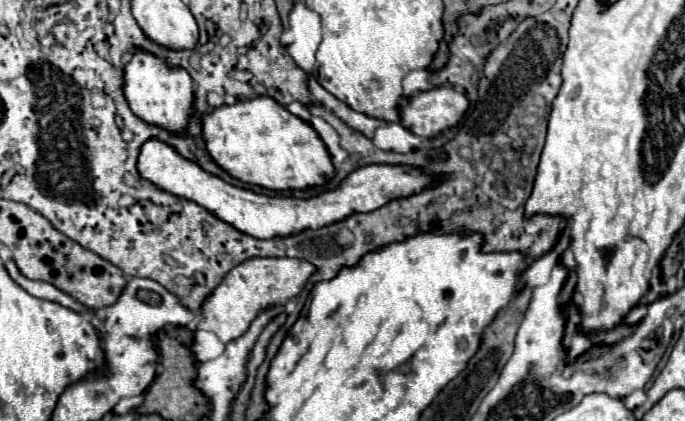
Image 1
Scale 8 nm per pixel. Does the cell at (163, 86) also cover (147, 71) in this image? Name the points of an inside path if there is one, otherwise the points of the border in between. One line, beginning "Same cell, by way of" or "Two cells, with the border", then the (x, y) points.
Same cell, by way of (160, 89)

